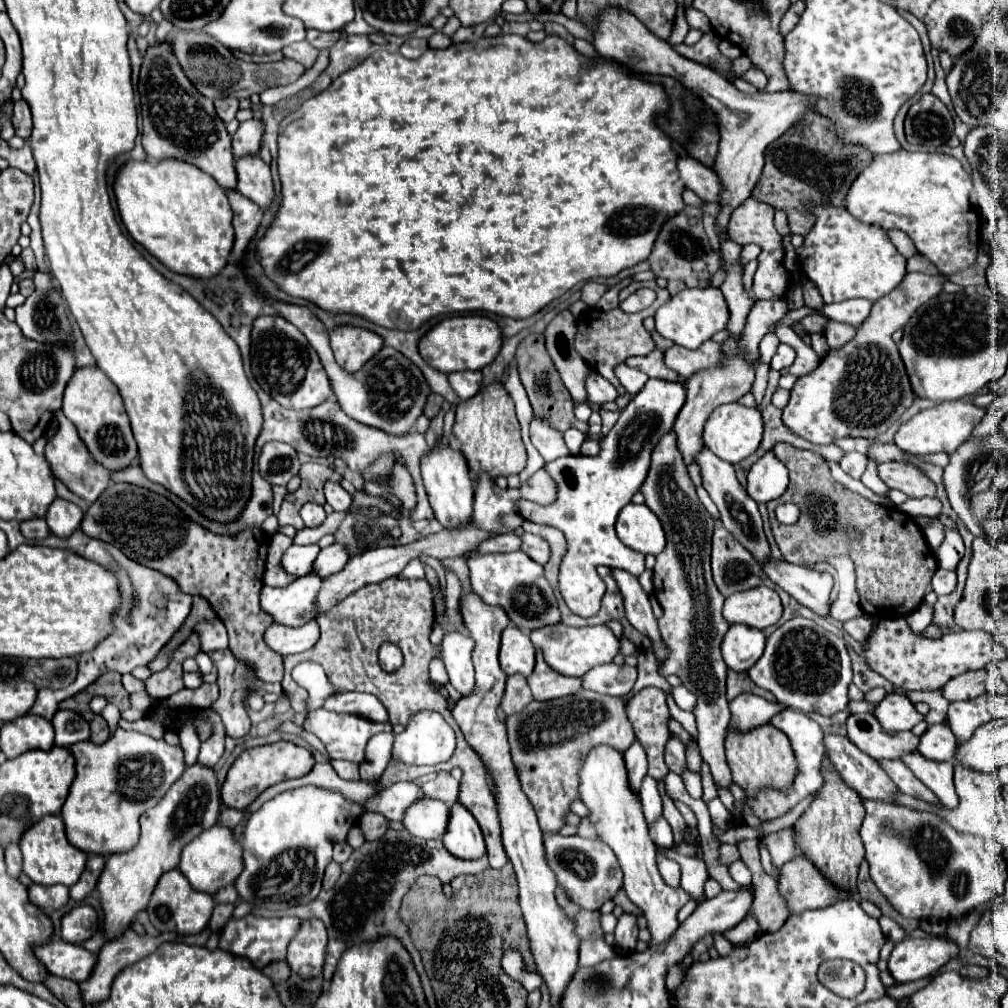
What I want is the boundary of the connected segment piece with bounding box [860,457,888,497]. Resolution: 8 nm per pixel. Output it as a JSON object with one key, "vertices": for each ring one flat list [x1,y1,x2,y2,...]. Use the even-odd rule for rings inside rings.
{"vertices":[[868,457,868,465,866,465,866,471,862,473,862,477,860,477,860,481,866,485,866,487,870,487,874,493,878,493,878,495,884,495,886,497,886,491,888,491,888,487,884,487,884,483,880,483,880,477,876,475,876,461,874,459,870,459]]}

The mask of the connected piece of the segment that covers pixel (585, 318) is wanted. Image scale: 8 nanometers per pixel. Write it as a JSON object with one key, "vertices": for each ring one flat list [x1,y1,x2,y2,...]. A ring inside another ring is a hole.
{"vertices":[[642,281,642,283,630,283,628,287,624,287,620,291,620,301,624,301,630,293,634,293,640,287,650,287,656,291,656,301,650,305,650,309,644,309,640,313,624,313,622,309,614,309,614,311,600,311,600,309,588,309,578,317,578,333,576,333,576,351,580,353,580,357,596,371,600,373,604,379,608,379,616,391,620,395,624,395,624,387,620,385,618,377,614,375,614,369,624,363,628,357,632,355,648,355,650,351,654,351,654,343,650,333,644,329,642,321,644,317,650,317,656,313,656,309,660,305,664,305,670,299,670,293,666,289,660,289,656,285,656,281]]}

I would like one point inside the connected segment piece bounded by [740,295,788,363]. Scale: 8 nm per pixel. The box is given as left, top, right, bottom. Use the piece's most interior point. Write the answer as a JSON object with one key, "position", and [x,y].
{"position":[765,313]}

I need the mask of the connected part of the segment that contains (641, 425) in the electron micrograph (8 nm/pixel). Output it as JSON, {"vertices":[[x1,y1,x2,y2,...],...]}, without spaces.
{"vertices":[[648,379,644,389,628,403,620,413,612,431,602,437,602,449,596,457,566,455,552,463,546,463,546,471,558,483,558,499,552,505,536,505,520,501,518,511,528,521,552,525,566,537,566,555,560,563,560,593,566,605,580,617,592,617,600,609,602,579,596,573,598,565,610,569,622,569,640,577,644,573,644,555,626,547,616,531,614,523,618,513,630,503,632,495,644,483,644,475,650,467,650,455,658,439,674,427,674,419,686,401,686,389,680,381]]}

